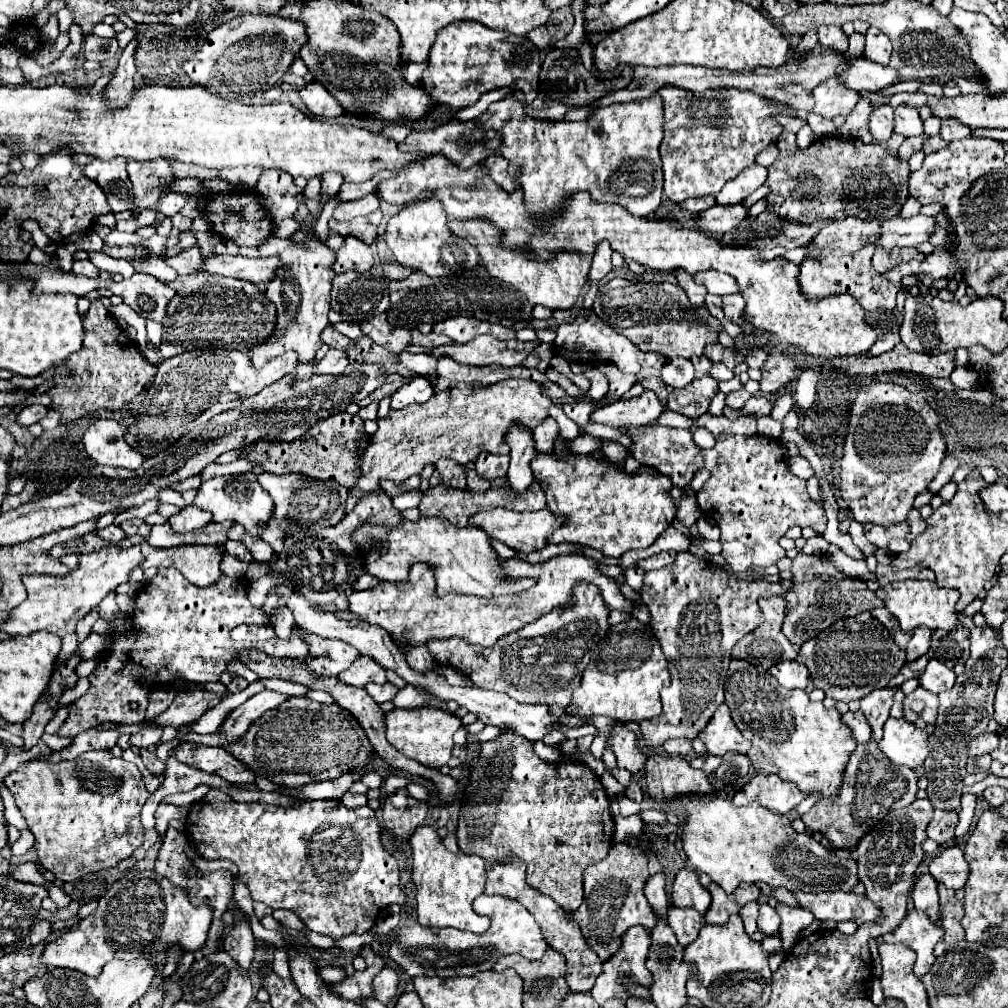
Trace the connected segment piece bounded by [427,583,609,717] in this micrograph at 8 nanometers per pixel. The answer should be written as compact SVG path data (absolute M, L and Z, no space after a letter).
M579 583L575 587L573 607L563 607L561 611L551 611L541 619L525 625L513 635L501 637L501 643L493 647L477 647L465 639L431 639L427 643L433 659L439 665L453 667L465 673L473 685L501 691L519 703L545 703L553 715L563 715L571 693L579 687L581 675L589 663L589 651L607 635L609 609L601 603L601 593L591 583Z

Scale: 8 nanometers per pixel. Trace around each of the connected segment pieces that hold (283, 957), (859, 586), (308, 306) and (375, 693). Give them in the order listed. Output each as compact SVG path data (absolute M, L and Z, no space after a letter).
M283 946L277 948L274 951L273 956L273 971L282 978L291 978L287 951Z
M801 551L793 559L791 573L791 587L783 595L783 599L787 601L783 633L795 645L813 639L813 635L819 635L825 627L833 625L839 619L853 617L861 611L871 611L875 607L883 607L883 601L877 599L875 591L871 591L863 579L847 577L845 573L833 567L827 555L807 555Z
M309 215L305 225L305 231L297 231L301 233L301 237L293 235L291 241L295 243L293 247L285 249L283 253L279 253L279 267L275 271L275 277L269 281L267 285L267 295L271 299L271 303L275 303L277 307L277 331L273 333L273 339L267 339L265 343L261 343L259 347L253 347L249 351L253 365L261 367L265 365L265 361L269 357L281 355L287 349L293 349L299 353L299 365L295 367L295 375L301 375L305 379L305 375L311 375L315 369L313 365L309 365L309 361L315 357L315 351L321 347L321 331L329 325L327 321L327 313L329 313L329 303L331 303L331 281L335 277L331 265L335 259L335 253L319 239L319 235L311 229L315 223L315 219Z
M369 683L369 685L365 685L365 691L367 691L377 703L385 703L385 701L391 701L391 697L395 695L395 685L391 685L391 683L385 683L385 685Z

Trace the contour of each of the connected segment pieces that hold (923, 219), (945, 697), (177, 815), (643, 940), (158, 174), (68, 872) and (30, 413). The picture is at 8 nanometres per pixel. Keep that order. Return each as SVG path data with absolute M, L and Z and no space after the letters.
M915 215L909 219L893 217L889 219L879 233L879 239L873 241L877 247L903 247L903 245L919 245L929 239L929 233L937 225L935 217L927 215Z
M957 611L959 623L971 631L971 657L965 663L965 671L957 675L953 691L939 693L939 717L935 725L935 735L931 741L931 753L925 759L925 775L929 779L927 795L935 809L953 807L959 811L959 799L963 789L963 777L967 775L967 757L965 747L969 739L977 737L983 731L997 731L997 721L993 719L993 699L999 683L999 675L1007 669L1007 649L1001 643L1001 631L995 627L977 627L973 617L967 617L963 611Z
M161 803L157 813L155 813L155 821L157 821L155 829L157 829L157 833L163 835L167 825L169 825L169 821L172 819L184 819L185 821L189 811L190 806L175 806L169 805L169 803Z
M641 925L629 927L621 935L619 951L603 963L603 971L597 977L597 983L591 991L597 1003L605 1003L609 997L621 997L623 1001L631 997L623 987L623 975L629 975L633 981L649 987L651 973L647 971L647 953L651 947L649 931Z
M131 159L127 161L127 173L133 183L133 193L135 193L133 203L139 209L155 207L165 187L175 181L169 159L153 159L147 163L139 163Z
M89 751L71 761L45 761L33 759L21 763L17 771L9 773L3 783L13 793L21 815L27 819L31 833L35 835L37 855L47 871L51 871L61 881L75 881L87 873L115 867L143 843L143 825L139 821L139 811L149 799L143 777L133 763L113 757L111 751Z
M27 405L17 413L17 423L23 425L23 427L29 427L29 425L41 421L47 415L47 411L49 409L43 407L43 405Z

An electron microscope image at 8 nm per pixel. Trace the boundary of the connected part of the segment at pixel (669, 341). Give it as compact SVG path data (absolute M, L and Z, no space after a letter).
M615 277L599 287L593 309L597 317L613 327L613 331L629 337L643 351L657 351L671 357L699 357L709 343L719 341L719 321L707 311L705 305L693 307L685 291L673 283L653 281L629 281Z

